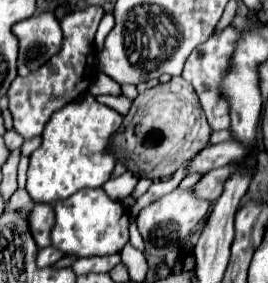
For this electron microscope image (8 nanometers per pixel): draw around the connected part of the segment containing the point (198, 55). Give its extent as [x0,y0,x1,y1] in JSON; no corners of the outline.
[183,26,239,130]

